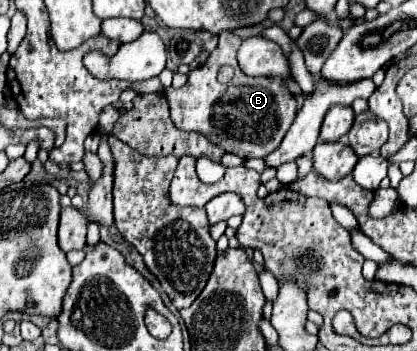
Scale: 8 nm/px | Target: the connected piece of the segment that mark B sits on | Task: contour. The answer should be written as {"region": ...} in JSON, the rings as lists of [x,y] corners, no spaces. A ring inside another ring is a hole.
{"region":[[[222,31],[216,51],[210,53],[206,63],[190,71],[184,87],[168,87],[166,99],[170,103],[172,123],[182,131],[196,131],[208,137],[214,145],[222,147],[226,153],[234,153],[242,159],[266,157],[286,135],[288,127],[296,117],[296,99],[280,79],[270,77],[248,77],[240,71],[236,53],[240,47],[240,37],[232,31]],[[222,65],[234,67],[234,79],[226,85],[216,81],[218,69]]]}

